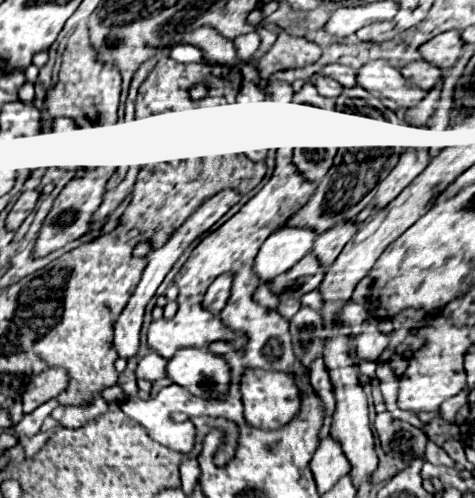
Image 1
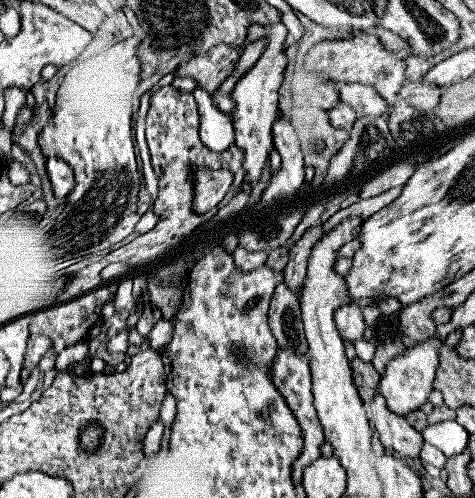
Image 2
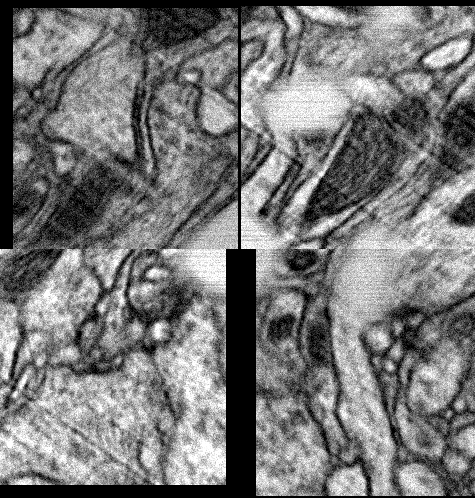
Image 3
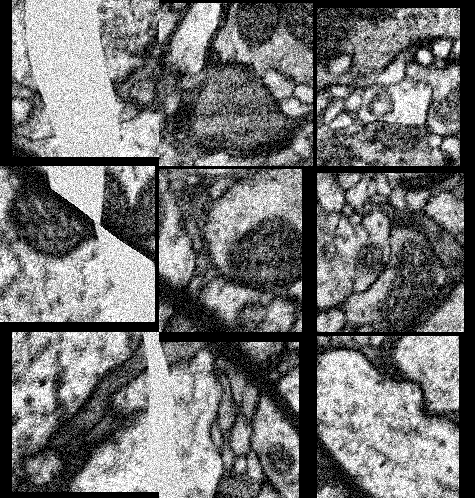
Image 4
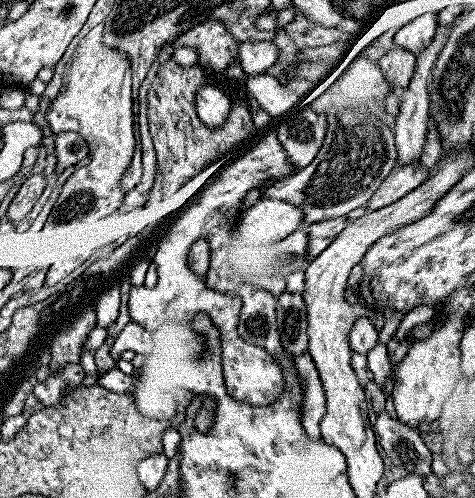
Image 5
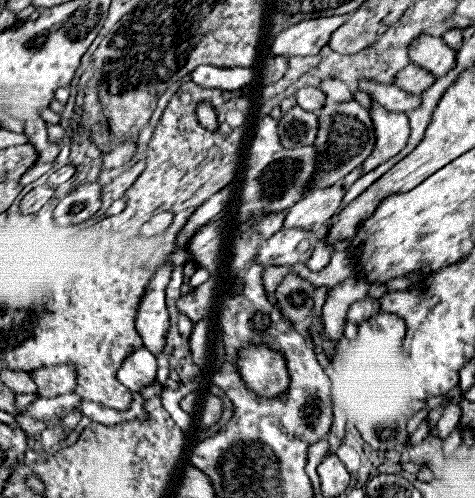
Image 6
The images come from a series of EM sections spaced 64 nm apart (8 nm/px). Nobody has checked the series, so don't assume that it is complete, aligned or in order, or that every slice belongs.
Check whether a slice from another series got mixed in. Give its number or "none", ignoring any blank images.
4

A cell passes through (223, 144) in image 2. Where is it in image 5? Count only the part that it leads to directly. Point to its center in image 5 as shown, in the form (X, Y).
(212, 107)

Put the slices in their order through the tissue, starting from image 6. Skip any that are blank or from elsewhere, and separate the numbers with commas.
6, 1, 5, 3, 2

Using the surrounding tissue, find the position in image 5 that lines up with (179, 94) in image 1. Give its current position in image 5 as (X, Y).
(192, 112)

